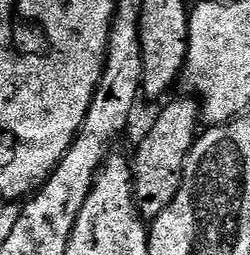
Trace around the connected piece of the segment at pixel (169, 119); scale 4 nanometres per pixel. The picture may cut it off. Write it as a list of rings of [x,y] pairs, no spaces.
[[[169,99],[164,109],[156,116],[152,129],[144,136],[144,141],[136,148],[132,160],[132,190],[136,197],[141,216],[145,221],[156,220],[174,202],[184,177],[184,160],[196,142],[198,112],[193,101]]]

